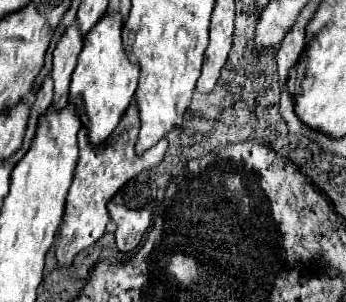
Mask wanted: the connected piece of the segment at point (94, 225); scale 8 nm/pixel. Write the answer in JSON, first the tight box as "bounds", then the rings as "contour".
{"bounds":[57,100,169,264],"contour":[[[135,100],[123,114],[119,126],[111,132],[111,136],[101,142],[101,144],[91,144],[87,136],[87,128],[79,130],[79,162],[77,170],[73,176],[73,184],[67,194],[67,204],[65,204],[65,216],[63,224],[59,228],[59,244],[57,244],[57,260],[59,264],[69,264],[73,256],[77,256],[83,248],[91,246],[105,234],[105,226],[109,222],[109,212],[107,212],[107,202],[115,196],[115,192],[135,174],[141,170],[157,166],[169,148],[169,140],[163,138],[157,142],[157,146],[145,150],[141,156],[135,154],[135,142],[139,134],[139,106],[135,106]]]}

